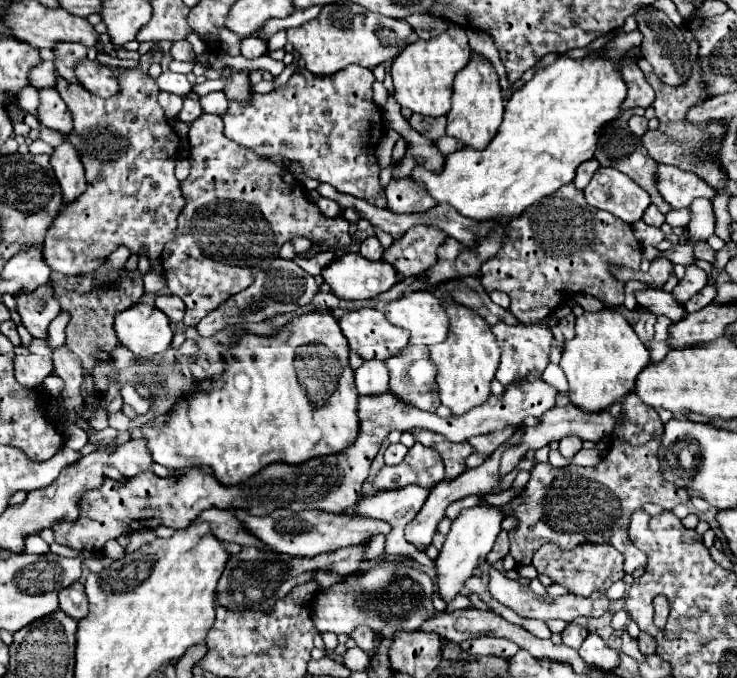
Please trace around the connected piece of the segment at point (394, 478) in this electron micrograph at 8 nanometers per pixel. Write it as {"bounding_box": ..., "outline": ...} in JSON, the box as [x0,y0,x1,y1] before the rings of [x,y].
{"bounding_box":[366,442,444,496],"outline":[[[416,442],[402,464],[384,466],[372,482],[372,490],[366,496],[372,496],[380,490],[398,490],[406,484],[420,484],[426,488],[436,486],[444,480],[444,462],[434,448],[426,448]]]}

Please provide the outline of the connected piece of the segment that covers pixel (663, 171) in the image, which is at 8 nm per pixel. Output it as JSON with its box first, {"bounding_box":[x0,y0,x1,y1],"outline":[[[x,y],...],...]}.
{"bounding_box":[658,166,718,208],"outline":[[[658,166],[658,190],[668,204],[674,208],[688,208],[690,202],[698,196],[714,198],[718,192],[710,188],[702,178],[694,172],[680,170],[678,166]]]}

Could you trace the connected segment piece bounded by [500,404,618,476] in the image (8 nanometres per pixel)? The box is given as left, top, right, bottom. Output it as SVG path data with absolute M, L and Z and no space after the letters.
M574 404L554 406L552 410L548 410L548 412L540 418L540 424L538 424L538 426L534 426L534 428L528 428L528 426L526 426L526 428L524 428L524 436L522 436L522 440L520 440L516 446L504 450L502 460L500 460L500 474L506 476L508 472L512 472L512 470L518 466L518 462L522 462L522 460L526 458L526 452L528 452L528 450L538 450L538 448L542 448L542 446L548 446L548 444L554 442L554 440L560 442L562 438L572 436L572 434L578 436L580 440L600 442L604 436L608 436L608 434L614 430L616 424L618 424L618 420L614 420L608 410L598 412L598 414L586 414L586 412L576 410Z

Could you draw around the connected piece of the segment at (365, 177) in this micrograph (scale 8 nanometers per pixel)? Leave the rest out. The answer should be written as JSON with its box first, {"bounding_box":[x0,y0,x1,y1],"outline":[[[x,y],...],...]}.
{"bounding_box":[222,64,386,208],"outline":[[[356,64],[332,76],[316,76],[302,68],[286,86],[268,94],[254,92],[248,106],[230,102],[228,112],[222,116],[224,134],[256,154],[278,154],[290,162],[300,162],[308,178],[328,182],[342,194],[386,208],[374,150],[380,144],[384,128],[382,110],[372,98],[374,80],[370,68]]]}

